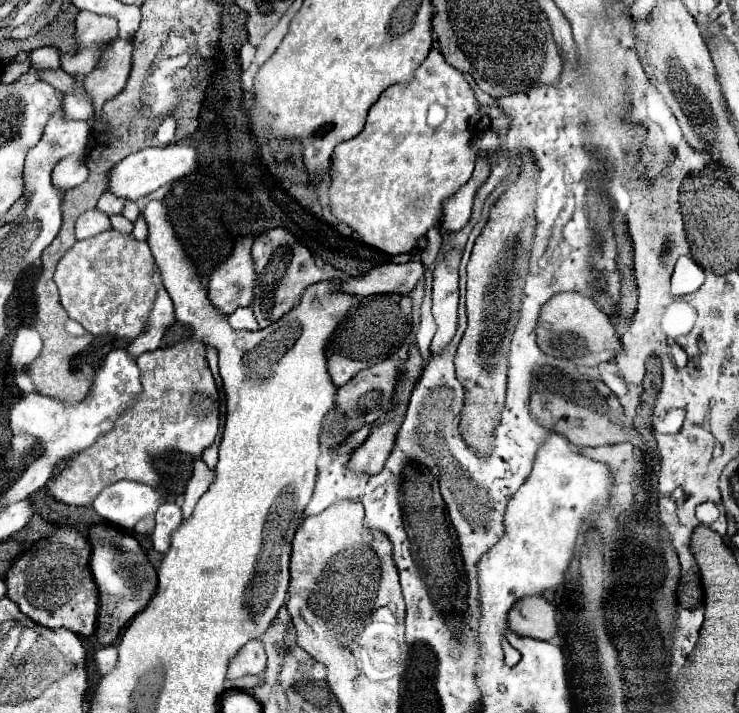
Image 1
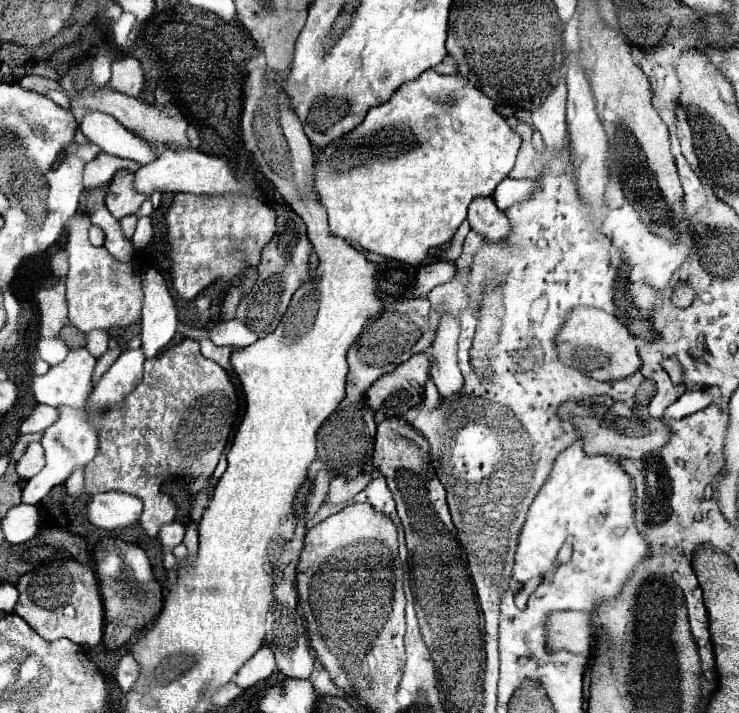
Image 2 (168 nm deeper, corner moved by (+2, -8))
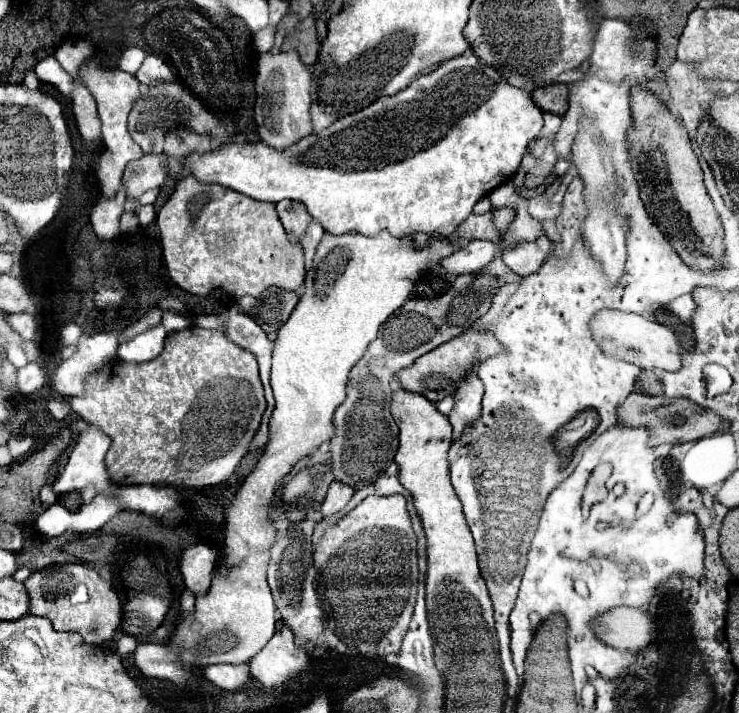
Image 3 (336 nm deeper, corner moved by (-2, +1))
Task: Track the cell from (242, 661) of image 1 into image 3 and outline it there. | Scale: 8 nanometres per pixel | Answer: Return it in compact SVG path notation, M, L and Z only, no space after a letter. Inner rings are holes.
M282 628L250 660L250 674L266 688L280 688L300 672L310 670L310 656L294 644L294 632Z

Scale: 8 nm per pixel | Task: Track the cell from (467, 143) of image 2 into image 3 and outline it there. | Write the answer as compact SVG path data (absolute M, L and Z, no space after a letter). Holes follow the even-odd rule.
M470 52L470 54L464 54L464 56L452 58L448 62L442 62L434 72L424 74L424 76L418 76L408 88L400 90L398 94L380 98L378 102L374 102L374 104L370 104L370 106L366 106L366 108L362 108L362 110L358 110L354 114L342 116L332 126L328 126L326 130L322 130L318 134L310 134L310 136L298 140L296 144L292 144L286 150L274 150L272 146L268 146L264 142L256 142L256 144L252 144L252 142L238 144L236 142L236 144L228 144L228 146L224 146L220 150L214 150L214 154L202 154L202 158L194 158L194 154L190 154L190 158L186 158L186 162L184 162L184 168L186 168L186 172L192 170L192 174L200 182L206 182L206 184L222 184L222 186L226 186L230 190L238 190L238 192L254 198L254 200L280 202L280 200L288 198L288 200L302 202L308 208L310 216L316 222L320 222L322 228L326 232L330 232L330 234L360 232L364 236L374 236L380 230L390 230L394 236L402 236L402 234L434 232L434 230L438 230L442 236L450 236L456 230L456 226L470 216L472 206L482 196L490 194L500 184L506 184L516 174L516 170L520 166L520 160L524 156L526 146L540 136L542 126L544 126L542 110L534 104L532 92L508 84L492 66L480 62L480 58Z

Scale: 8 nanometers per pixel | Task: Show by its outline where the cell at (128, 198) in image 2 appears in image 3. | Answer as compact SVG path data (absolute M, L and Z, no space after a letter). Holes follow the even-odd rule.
M158 154L142 156L134 160L124 170L124 186L128 198L140 198L150 188L160 188L168 170L164 168L164 158Z

